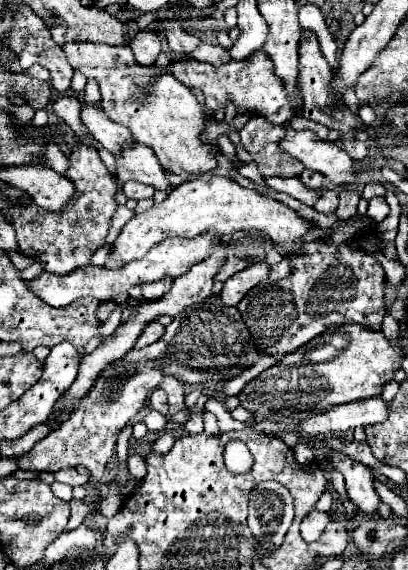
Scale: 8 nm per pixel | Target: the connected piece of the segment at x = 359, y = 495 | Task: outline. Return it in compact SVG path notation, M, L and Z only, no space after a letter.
M331 453L331 465L345 477L347 495L353 505L365 515L377 515L377 509L383 501L375 491L373 471L343 453Z

